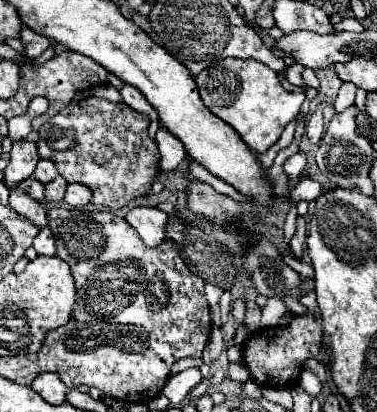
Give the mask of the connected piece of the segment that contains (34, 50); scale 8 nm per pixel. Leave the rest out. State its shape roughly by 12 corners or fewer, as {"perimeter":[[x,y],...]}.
{"perimeter":[[22,28],[20,40],[26,44],[24,54],[40,56],[54,44],[50,38]]}

